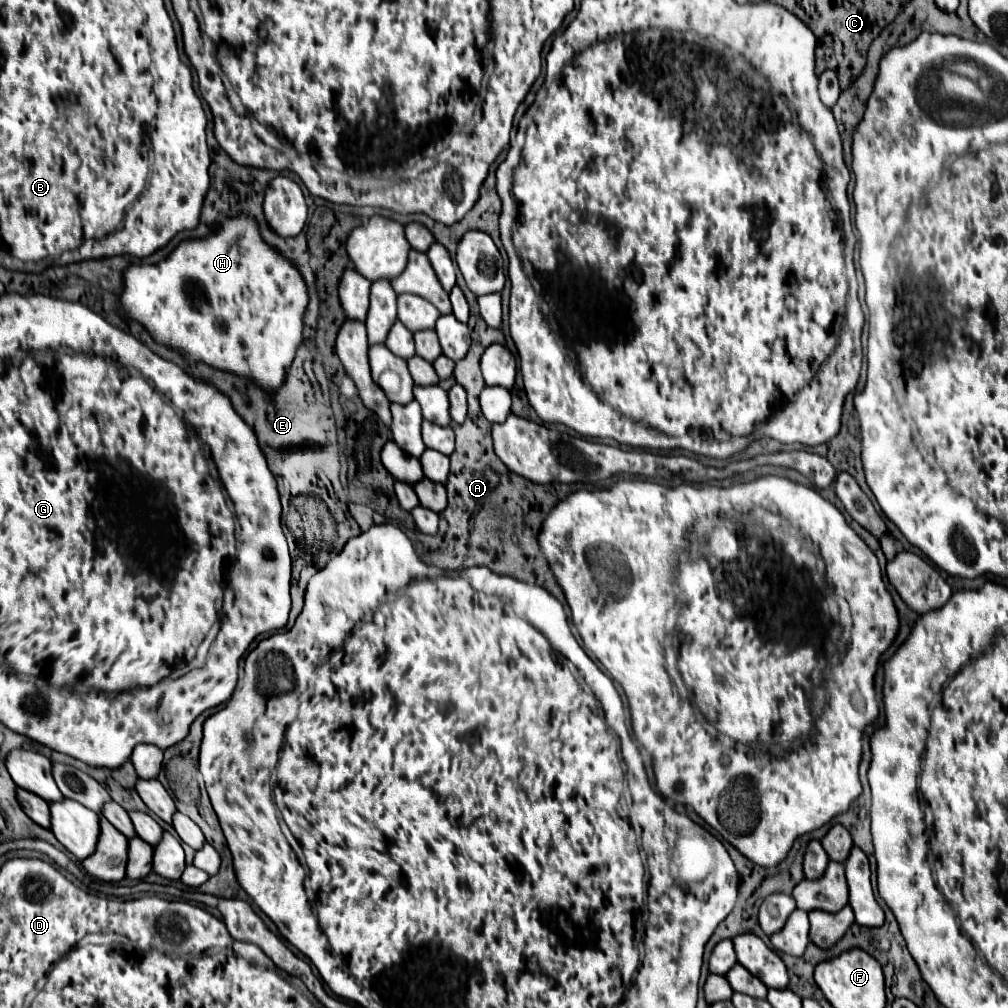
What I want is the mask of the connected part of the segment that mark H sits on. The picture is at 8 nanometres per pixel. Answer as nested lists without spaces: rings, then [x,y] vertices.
[[[252,217],[226,219],[214,235],[180,243],[168,259],[154,267],[132,265],[124,279],[126,289],[120,297],[124,305],[122,309],[126,309],[128,317],[140,321],[158,343],[178,349],[192,361],[252,377],[266,391],[284,383],[284,369],[292,363],[296,349],[302,343],[302,317],[308,305],[308,295],[298,269],[262,241]]]

